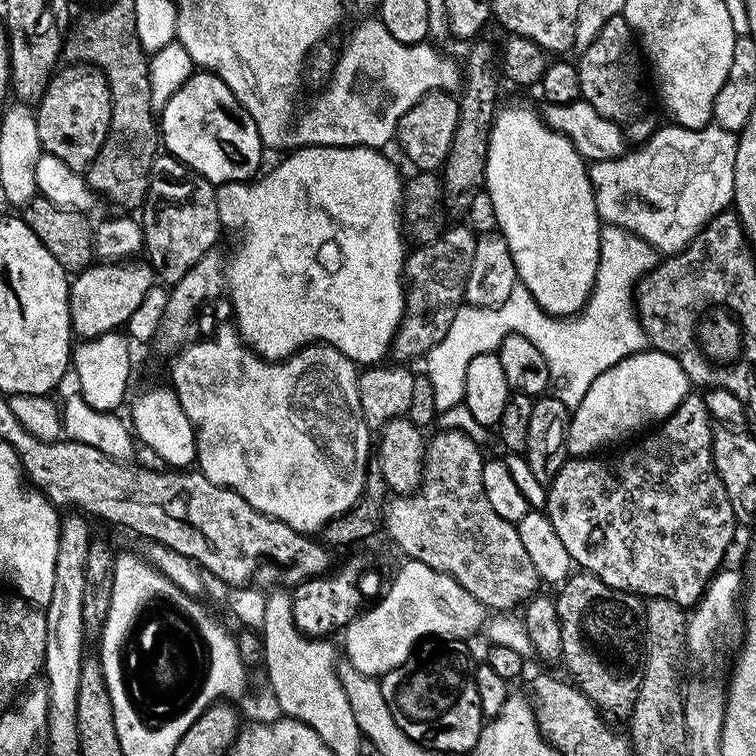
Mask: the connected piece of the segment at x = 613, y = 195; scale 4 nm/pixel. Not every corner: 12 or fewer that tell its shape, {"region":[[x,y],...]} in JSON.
{"region":[[657,127],[589,167],[596,213],[665,257],[734,200],[737,133]]}

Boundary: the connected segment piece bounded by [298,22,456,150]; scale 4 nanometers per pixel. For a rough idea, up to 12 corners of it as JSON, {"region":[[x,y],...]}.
{"region":[[375,22],[348,40],[301,145],[384,150],[456,72]]}

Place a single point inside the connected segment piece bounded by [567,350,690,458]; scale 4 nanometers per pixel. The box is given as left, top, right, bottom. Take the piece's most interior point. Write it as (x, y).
(647, 388)

